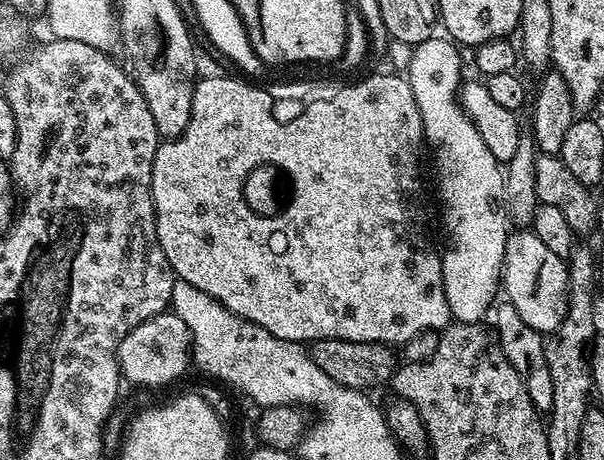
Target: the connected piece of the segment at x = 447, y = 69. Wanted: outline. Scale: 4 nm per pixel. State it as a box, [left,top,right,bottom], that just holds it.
[405,37,509,323]

